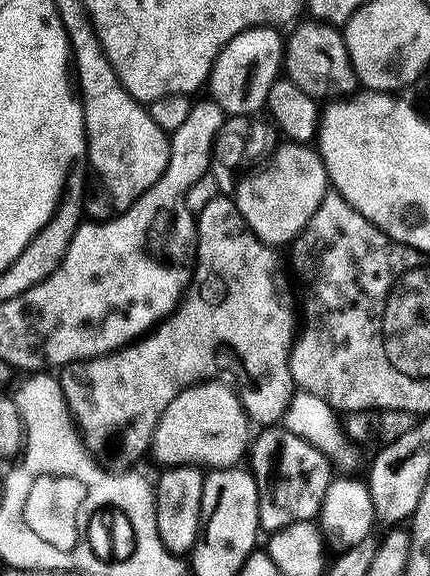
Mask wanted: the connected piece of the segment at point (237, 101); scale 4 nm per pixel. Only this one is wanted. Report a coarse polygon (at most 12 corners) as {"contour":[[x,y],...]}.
{"contour":[[248,29],[217,53],[207,89],[229,115],[257,115],[286,42]]}

